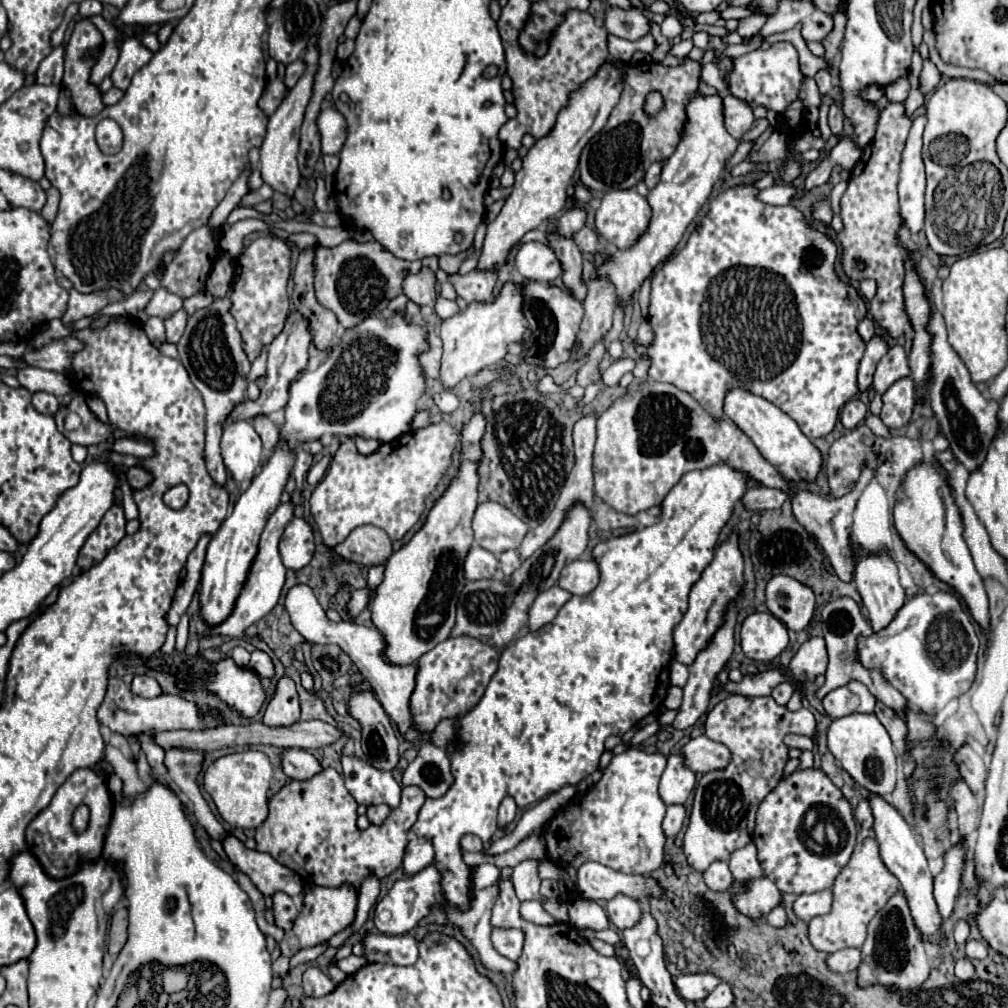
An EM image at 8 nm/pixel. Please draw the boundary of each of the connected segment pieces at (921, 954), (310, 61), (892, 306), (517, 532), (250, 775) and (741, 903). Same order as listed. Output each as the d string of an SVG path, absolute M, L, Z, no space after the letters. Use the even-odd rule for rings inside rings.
M896 891L884 909L880 909L874 919L868 923L868 937L862 945L862 965L858 969L858 983L862 987L880 983L896 985L898 989L916 989L930 975L930 963L924 951L924 939L908 909L904 891Z
M316 37L308 45L308 53L304 55L306 61L306 73L300 77L300 81L290 89L288 97L282 101L282 105L276 109L276 113L268 119L266 127L266 137L260 145L260 173L262 181L270 185L274 191L280 193L294 193L302 181L300 171L298 171L298 141L300 141L300 125L304 119L306 105L312 97L312 83L314 83L314 73L316 73L316 63L318 63L318 47L316 47Z
M888 103L888 107L880 115L874 139L864 147L860 161L850 171L848 187L840 201L840 217L844 221L844 229L838 233L838 241L844 247L844 271L854 281L862 281L866 277L876 279L878 291L870 301L868 311L878 321L878 325L894 339L902 337L906 331L912 331L902 297L904 249L898 241L898 229L904 225L904 219L900 215L896 193L900 157L906 145L910 125L912 119L906 115L904 103ZM858 263L864 263L864 269L860 269Z
M494 501L478 505L474 513L474 539L480 547L492 553L518 549L526 533L528 525L524 525L524 521L510 509Z
M258 749L230 753L218 757L204 771L204 789L216 803L222 819L236 829L256 829L268 817L268 789L272 779L272 763L268 755Z
M766 877L748 883L734 883L734 887L738 889L734 893L734 905L738 907L740 913L752 919L768 915L770 909L780 905L780 891Z

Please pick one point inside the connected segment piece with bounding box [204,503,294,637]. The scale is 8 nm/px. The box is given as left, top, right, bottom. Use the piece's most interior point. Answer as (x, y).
(265, 580)

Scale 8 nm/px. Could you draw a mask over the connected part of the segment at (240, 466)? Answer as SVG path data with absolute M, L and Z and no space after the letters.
M234 421L224 427L222 459L238 483L248 483L262 465L262 441L250 421Z

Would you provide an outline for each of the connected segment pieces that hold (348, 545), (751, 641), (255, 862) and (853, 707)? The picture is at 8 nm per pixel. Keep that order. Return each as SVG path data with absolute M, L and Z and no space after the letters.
M362 525L356 527L342 545L336 545L334 551L346 561L374 567L388 561L392 555L392 541L380 527Z
M752 613L742 623L740 643L746 657L772 661L788 647L788 631L772 613Z
M226 835L222 839L222 845L236 871L246 873L266 897L274 895L276 891L284 891L290 897L302 893L304 889L302 877L274 861L268 853L246 849L244 843L234 835Z
M850 681L848 685L830 691L822 699L822 705L832 719L838 719L852 713L872 713L876 697L860 681Z

